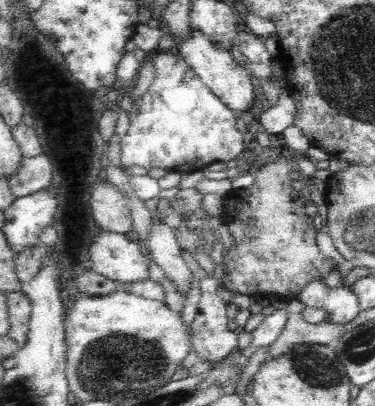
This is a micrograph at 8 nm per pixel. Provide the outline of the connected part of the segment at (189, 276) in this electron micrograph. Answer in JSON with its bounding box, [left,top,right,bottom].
[147,212,194,299]

